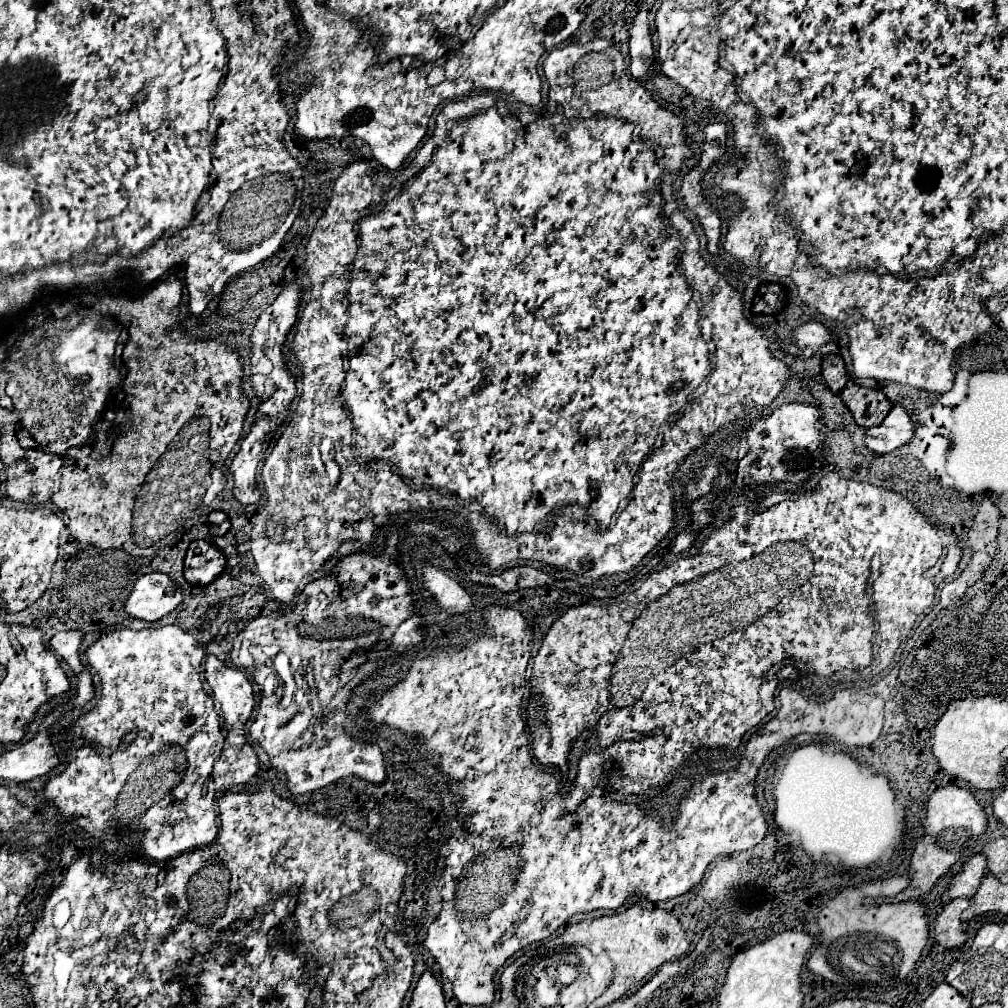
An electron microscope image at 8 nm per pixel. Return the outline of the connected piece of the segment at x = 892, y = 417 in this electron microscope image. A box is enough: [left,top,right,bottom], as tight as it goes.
[866,406,914,454]

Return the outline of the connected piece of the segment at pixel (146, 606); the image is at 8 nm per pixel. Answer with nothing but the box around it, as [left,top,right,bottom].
[124,572,182,622]

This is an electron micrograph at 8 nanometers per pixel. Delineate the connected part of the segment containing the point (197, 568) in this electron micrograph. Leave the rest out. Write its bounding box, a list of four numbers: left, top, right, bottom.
[184,540,226,586]

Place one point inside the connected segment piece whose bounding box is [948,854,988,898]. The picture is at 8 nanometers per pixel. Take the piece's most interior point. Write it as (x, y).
(966, 884)

